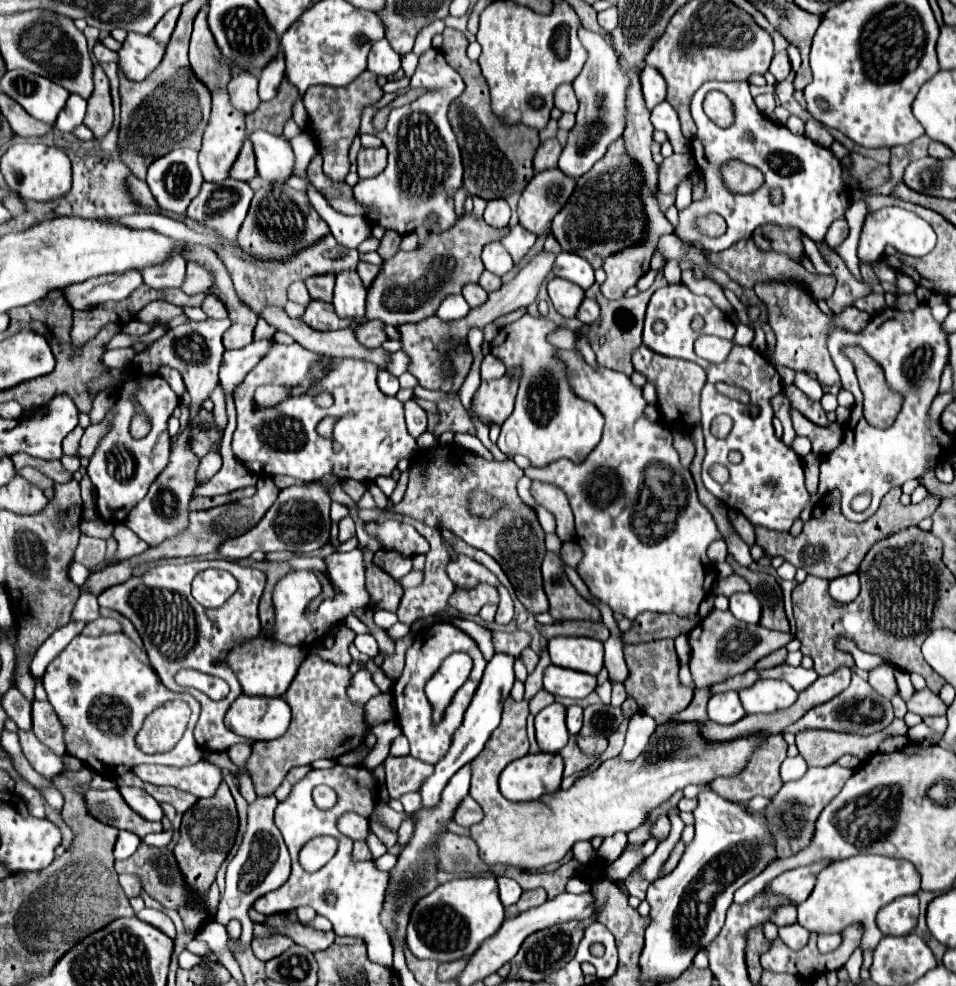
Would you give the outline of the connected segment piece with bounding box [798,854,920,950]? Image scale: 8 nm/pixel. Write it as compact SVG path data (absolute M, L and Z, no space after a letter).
M852 856L848 860L838 860L822 868L816 876L816 886L808 900L798 904L798 924L810 932L834 934L842 932L854 922L864 924L864 950L874 950L882 938L876 926L876 912L890 904L894 898L916 894L920 890L920 880L916 868L898 858L884 856Z

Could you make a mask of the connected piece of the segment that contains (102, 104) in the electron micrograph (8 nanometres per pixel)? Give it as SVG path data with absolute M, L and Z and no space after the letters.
M94 64L94 92L88 98L88 110L84 124L94 132L96 138L104 136L114 122L112 114L112 100L110 100L110 86L104 70L100 64Z

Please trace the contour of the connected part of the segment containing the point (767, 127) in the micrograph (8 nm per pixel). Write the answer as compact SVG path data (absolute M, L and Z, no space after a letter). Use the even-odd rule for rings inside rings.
M706 82L702 84L692 98L690 114L698 126L696 142L702 142L704 146L704 158L700 160L698 156L696 160L698 160L700 170L706 176L706 198L700 202L692 202L686 210L680 212L680 226L676 228L676 236L682 242L692 244L700 240L704 248L720 252L720 250L730 248L738 240L748 240L752 232L762 224L794 226L802 230L808 238L812 238L814 242L822 242L828 226L834 220L844 218L846 210L850 208L850 192L842 180L842 166L836 154L830 148L824 148L806 136L794 136L784 126L774 124L766 114L762 114L756 108L754 98L750 96L750 90L748 90L748 82ZM710 90L724 92L732 102L734 122L728 128L718 128L702 112L704 96ZM746 132L754 134L754 142L746 140ZM730 160L742 160L744 164L758 168L764 174L766 184L752 194L732 194L726 188L722 174L720 174L720 168ZM772 188L782 190L780 204L770 202ZM710 212L720 214L728 224L726 232L718 238L706 236L694 226L696 218L708 216Z

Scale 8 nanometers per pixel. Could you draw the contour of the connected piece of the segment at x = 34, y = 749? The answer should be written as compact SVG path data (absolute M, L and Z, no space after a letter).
M18 730L18 736L20 736L22 752L36 772L40 772L46 778L52 778L52 776L60 774L62 770L66 770L62 764L62 758L54 756L54 752L50 752L50 748L46 748L42 742L38 742L38 738L34 736L32 730Z

